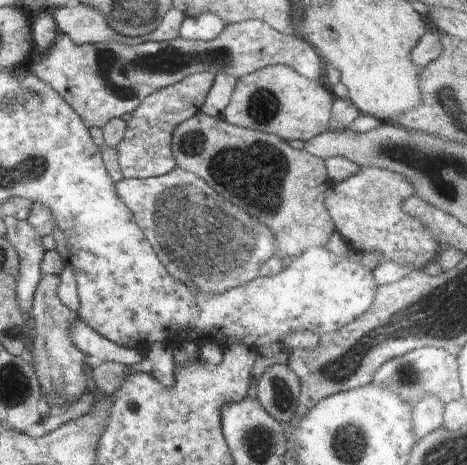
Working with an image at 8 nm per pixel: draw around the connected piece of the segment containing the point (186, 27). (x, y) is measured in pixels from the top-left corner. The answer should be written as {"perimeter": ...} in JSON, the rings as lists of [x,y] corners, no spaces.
{"perimeter":[[[202,13],[195,17],[181,18],[179,36],[187,41],[210,42],[220,36],[225,25],[214,13]]]}

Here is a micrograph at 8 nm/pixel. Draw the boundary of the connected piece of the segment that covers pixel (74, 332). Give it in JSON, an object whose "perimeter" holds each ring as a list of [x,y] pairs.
{"perimeter":[[[78,320],[71,327],[69,335],[73,344],[96,363],[112,361],[126,366],[134,366],[144,359],[144,356],[136,349],[120,346],[100,336],[82,320]]]}

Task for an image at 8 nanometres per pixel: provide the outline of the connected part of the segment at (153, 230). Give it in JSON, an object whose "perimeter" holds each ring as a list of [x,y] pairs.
{"perimeter":[[[176,167],[169,173],[147,179],[120,179],[115,183],[118,196],[132,211],[136,224],[152,245],[164,268],[176,280],[194,285],[203,293],[225,293],[259,276],[260,267],[274,257],[274,238],[256,218],[240,212],[218,196],[209,184],[191,172]]]}

